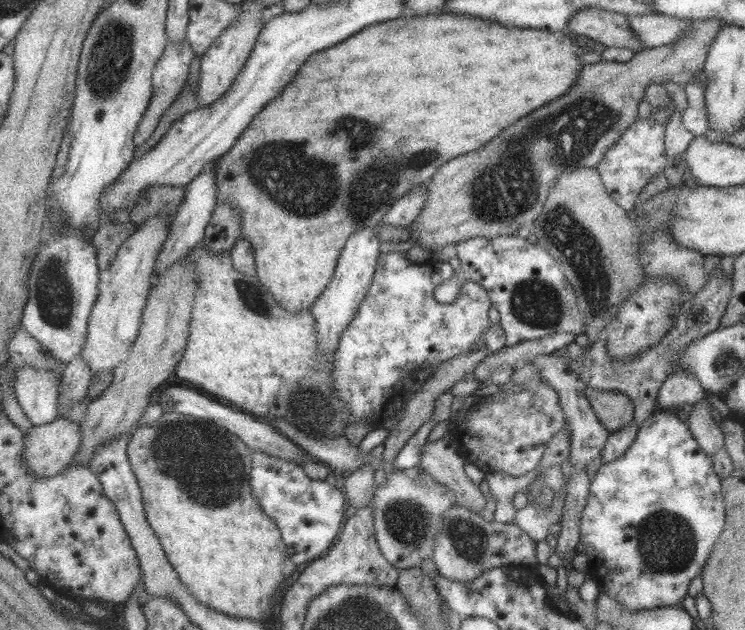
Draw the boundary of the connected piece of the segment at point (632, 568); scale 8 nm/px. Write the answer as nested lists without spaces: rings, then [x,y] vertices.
[[[654,411],[649,414],[640,423],[633,442],[623,452],[623,455],[619,455],[619,457],[615,457],[605,464],[600,464],[597,473],[593,476],[593,481],[590,482],[583,511],[579,517],[579,538],[585,546],[582,553],[588,558],[588,570],[591,570],[596,581],[605,588],[605,594],[611,596],[616,603],[623,604],[623,608],[633,611],[677,605],[681,599],[685,598],[689,582],[697,574],[703,572],[704,564],[708,562],[709,550],[714,547],[715,540],[717,540],[717,536],[725,524],[723,493],[720,483],[721,479],[715,474],[711,466],[711,455],[706,455],[699,448],[686,423],[678,420],[672,412]]]

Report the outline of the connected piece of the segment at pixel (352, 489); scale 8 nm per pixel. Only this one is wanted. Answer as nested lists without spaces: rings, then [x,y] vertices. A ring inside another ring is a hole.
[[[369,465],[359,466],[345,475],[343,482],[344,497],[347,504],[353,506],[355,510],[367,507],[370,504],[371,496],[373,496],[376,486],[373,485],[374,470]]]

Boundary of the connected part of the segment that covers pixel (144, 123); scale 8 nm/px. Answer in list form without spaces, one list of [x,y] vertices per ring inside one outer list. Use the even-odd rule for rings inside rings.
[[[168,39],[166,40],[165,48],[152,70],[152,94],[147,108],[145,109],[141,120],[138,122],[134,136],[132,137],[134,146],[141,146],[141,144],[146,142],[151,136],[151,133],[155,130],[155,126],[157,126],[157,122],[159,122],[159,118],[161,118],[163,112],[171,106],[171,102],[175,100],[177,94],[181,91],[183,84],[185,84],[189,64],[191,64],[191,58],[194,56],[195,54],[193,50],[191,50],[191,46],[189,46],[187,40],[181,40],[179,44],[173,44],[173,42],[169,42]]]

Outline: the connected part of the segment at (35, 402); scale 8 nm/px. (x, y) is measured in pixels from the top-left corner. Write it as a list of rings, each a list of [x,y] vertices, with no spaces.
[[[45,348],[40,350],[46,358],[52,358],[61,365],[60,372],[53,373],[46,369],[17,367],[13,393],[23,410],[26,418],[32,425],[47,424],[56,420],[58,416],[58,389],[61,370],[64,363],[57,361]]]

